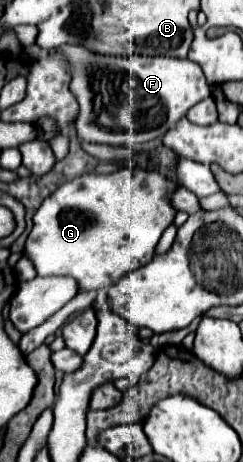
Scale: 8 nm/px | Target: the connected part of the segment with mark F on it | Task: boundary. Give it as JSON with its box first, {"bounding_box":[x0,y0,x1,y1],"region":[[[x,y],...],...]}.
{"bounding_box":[56,45,210,145],"region":[[[62,45],[56,49],[70,69],[70,91],[78,99],[80,111],[76,117],[76,133],[80,141],[106,143],[106,145],[138,145],[164,135],[166,129],[174,127],[180,117],[192,107],[210,95],[210,87],[204,79],[198,63],[190,59],[174,57],[146,57],[146,55],[98,55],[82,45]]]}

